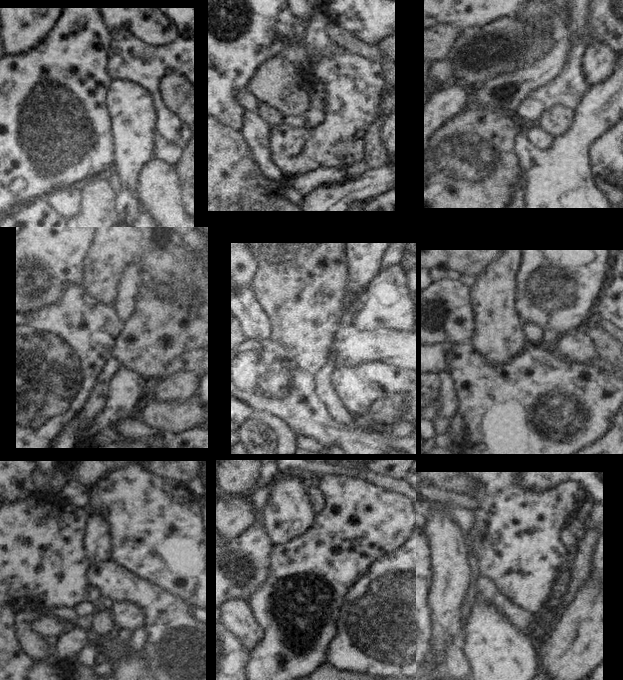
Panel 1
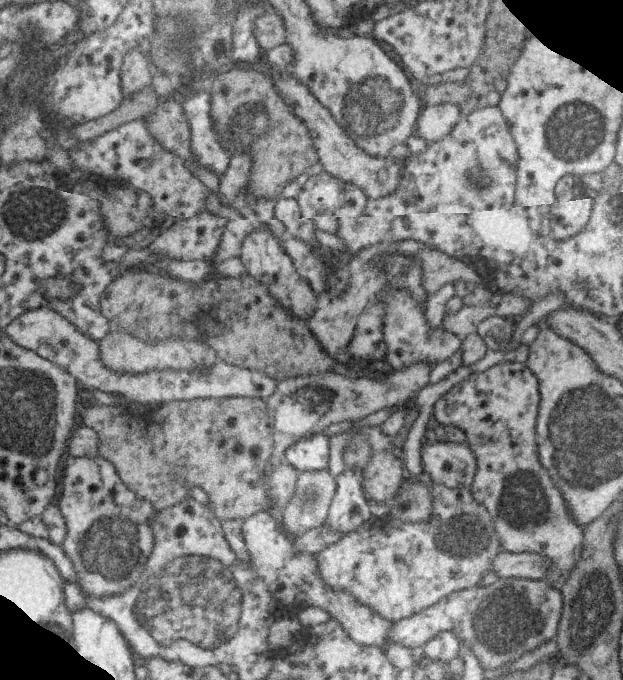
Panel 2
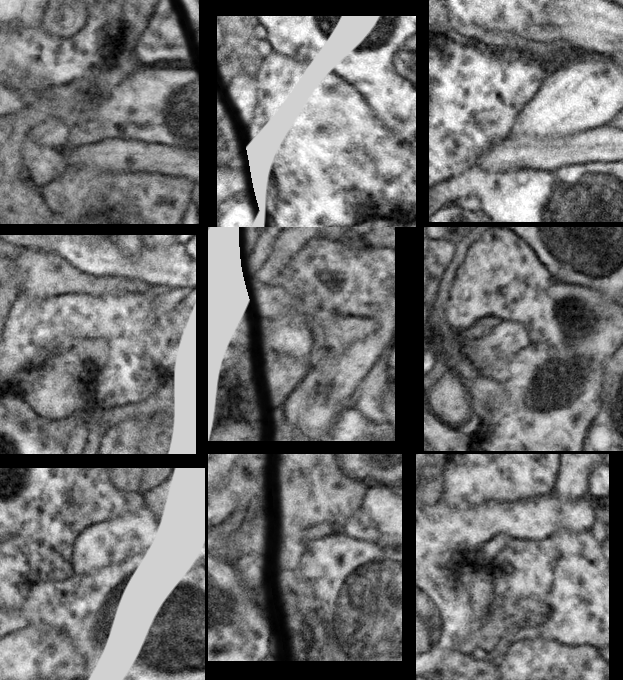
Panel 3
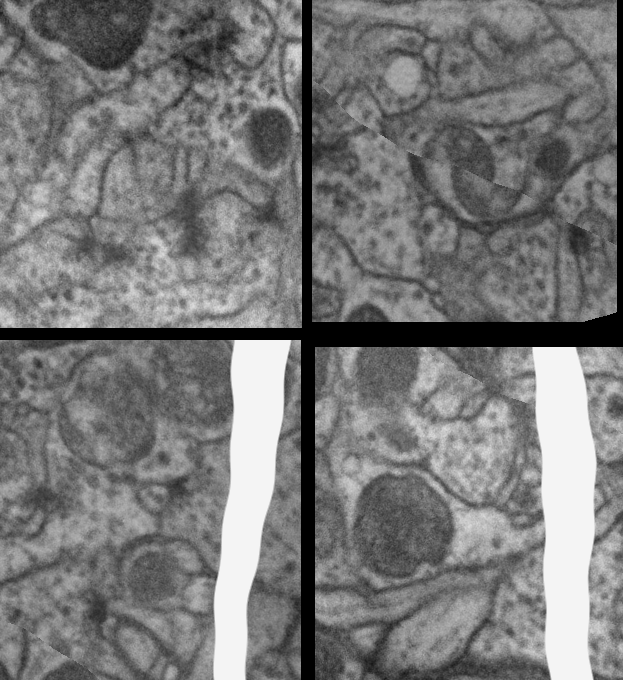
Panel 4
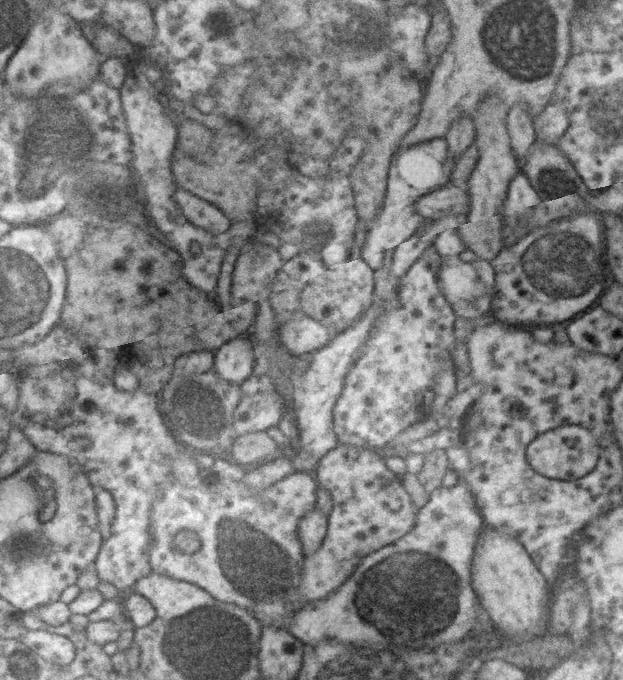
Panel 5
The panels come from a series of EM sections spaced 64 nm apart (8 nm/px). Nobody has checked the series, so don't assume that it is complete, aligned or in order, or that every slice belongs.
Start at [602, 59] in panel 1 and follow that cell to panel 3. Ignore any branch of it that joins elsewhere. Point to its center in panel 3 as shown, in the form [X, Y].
[5, 99]

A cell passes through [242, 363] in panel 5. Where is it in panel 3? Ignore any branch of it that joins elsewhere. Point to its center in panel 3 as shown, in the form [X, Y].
[347, 429]

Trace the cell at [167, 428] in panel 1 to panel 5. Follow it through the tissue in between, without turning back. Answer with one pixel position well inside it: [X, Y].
[201, 407]

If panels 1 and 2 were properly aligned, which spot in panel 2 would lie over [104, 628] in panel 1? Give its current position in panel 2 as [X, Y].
[437, 672]

